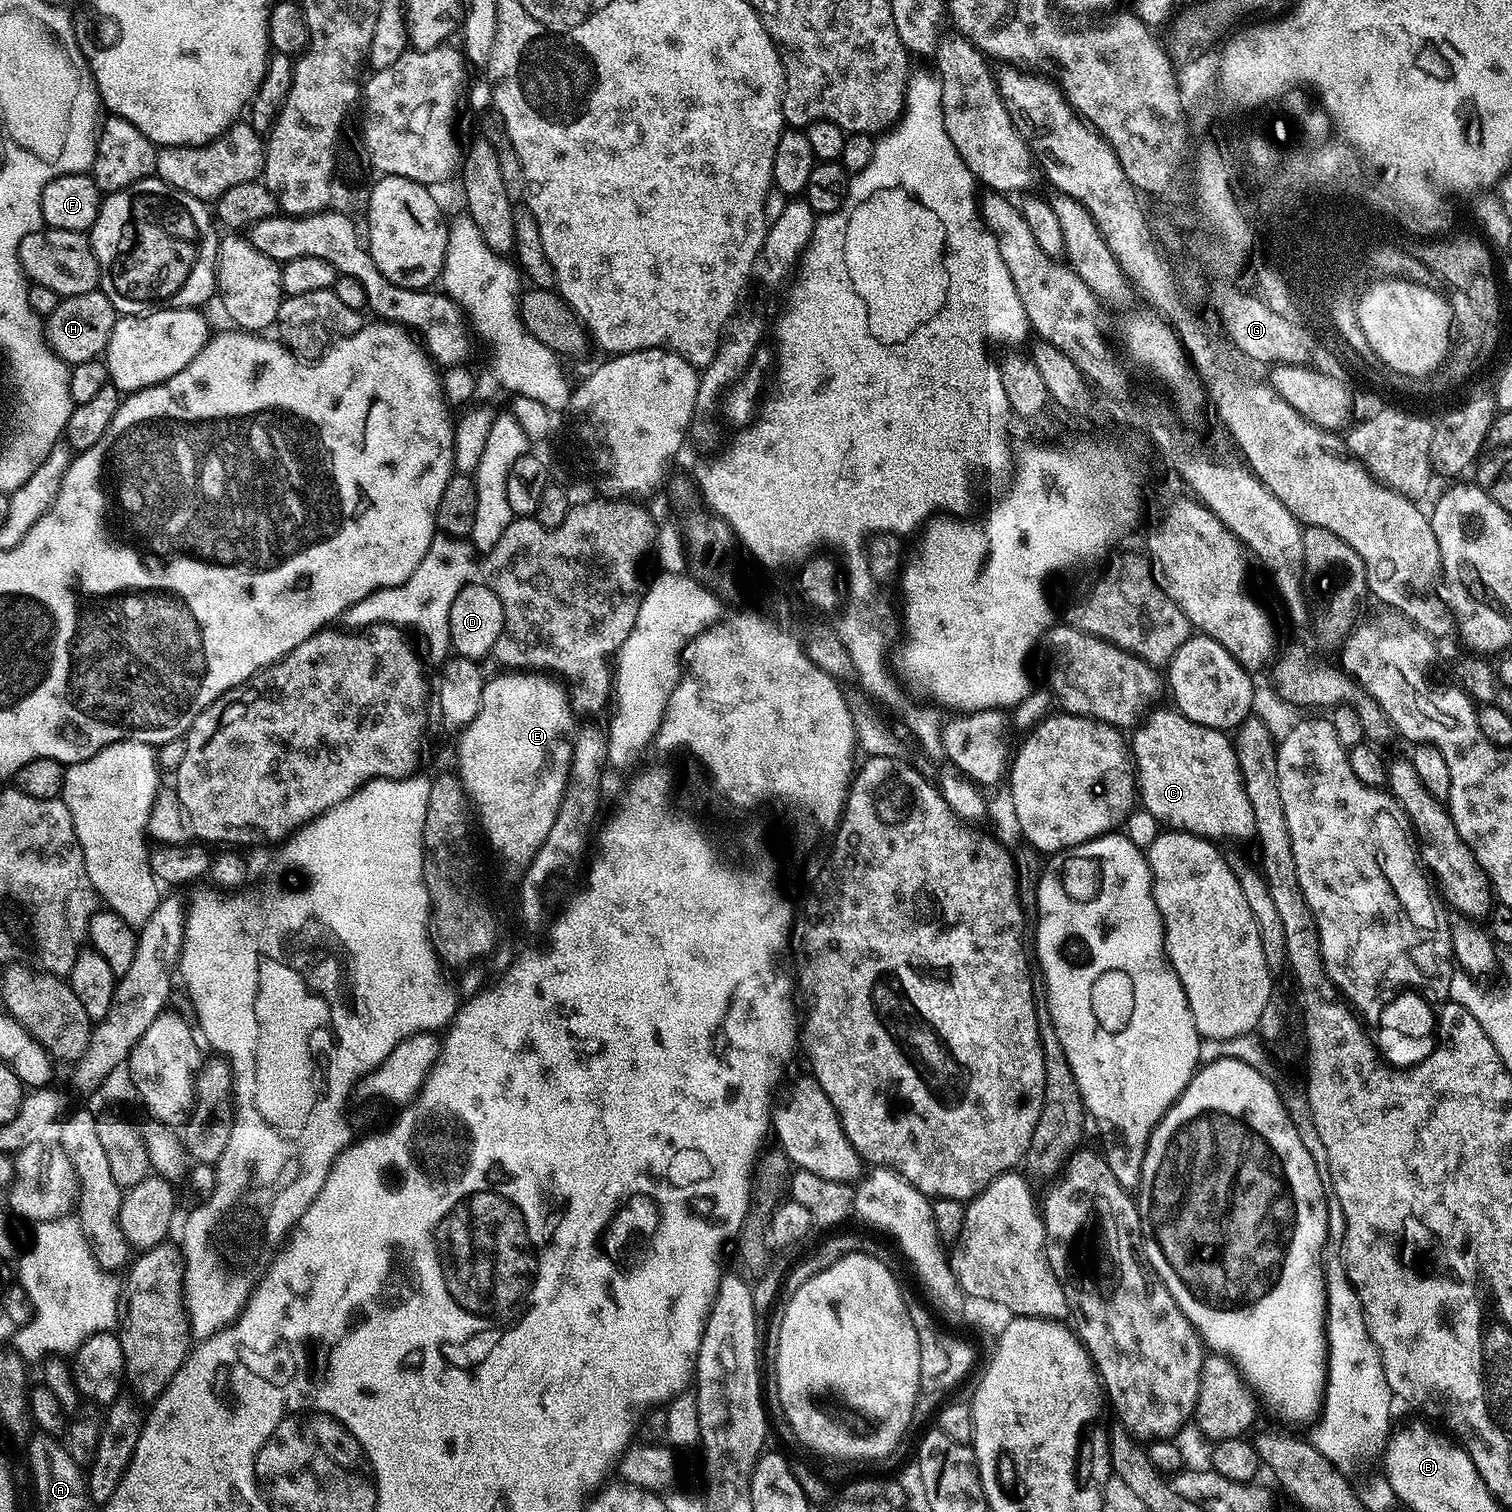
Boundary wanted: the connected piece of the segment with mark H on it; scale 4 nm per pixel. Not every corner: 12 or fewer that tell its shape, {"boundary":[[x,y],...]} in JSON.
{"boundary":[[102,291],[66,296],[44,335],[65,364],[107,349],[116,307]]}

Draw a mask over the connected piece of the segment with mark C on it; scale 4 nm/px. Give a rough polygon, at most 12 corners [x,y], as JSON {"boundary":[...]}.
{"boundary":[[1175,707],[1130,736],[1161,825],[1251,837],[1233,737]]}

